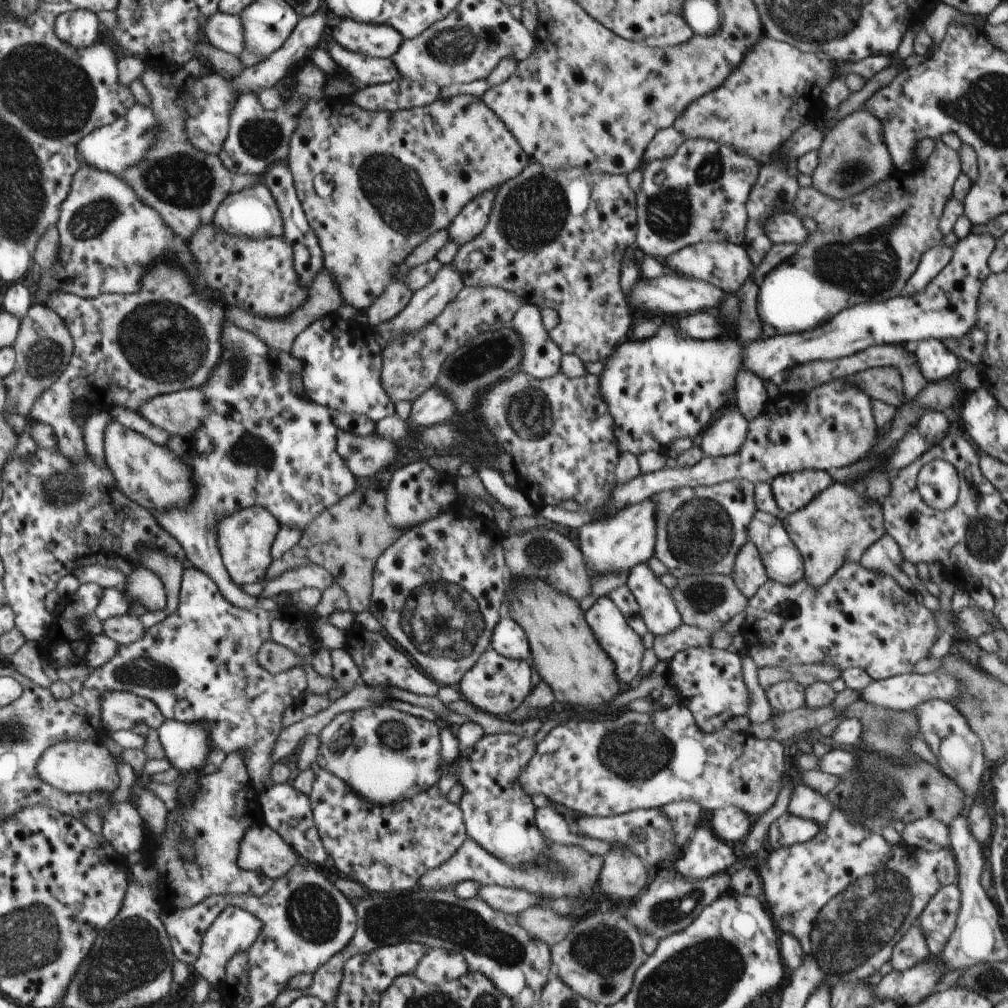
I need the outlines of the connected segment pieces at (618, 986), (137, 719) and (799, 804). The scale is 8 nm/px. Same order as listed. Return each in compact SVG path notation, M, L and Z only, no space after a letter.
M592 910L582 914L584 920L580 920L566 938L558 944L550 947L552 975L564 981L576 994L582 998L591 1000L596 1004L604 1006L613 1005L622 1000L632 988L635 972L642 966L643 962L649 957L644 954L640 946L640 934L634 928L632 922L626 920L627 917L621 916L617 910L604 913L595 913Z
M126 691L105 694L104 699L101 700L101 719L104 721L104 727L110 732L130 731L131 728L140 724L144 724L150 729L157 729L166 720L155 702Z
M798 784L791 792L787 812L811 820L823 829L833 809L827 797L813 791L805 784Z

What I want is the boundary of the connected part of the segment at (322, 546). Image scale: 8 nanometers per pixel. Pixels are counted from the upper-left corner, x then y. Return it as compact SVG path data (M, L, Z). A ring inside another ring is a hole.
M356 488L347 497L342 497L342 500L339 500L335 505L332 505L330 508L327 508L325 511L322 511L319 515L315 516L314 522L310 523L308 527L305 528L304 532L301 534L299 543L296 546L293 546L290 550L285 552L284 557L273 559L269 569L267 570L267 576L264 578L264 581L272 580L278 575L281 575L284 571L295 569L296 567L301 567L304 565L316 565L325 568L328 572L331 572L334 577L334 580L346 591L346 594L349 598L349 611L354 615L360 614L360 612L368 611L371 603L371 592L373 589L373 568L375 567L377 558L391 545L394 544L404 531L395 529L389 524L389 517L387 516L387 504L386 504L386 495L385 491L379 491L375 488Z

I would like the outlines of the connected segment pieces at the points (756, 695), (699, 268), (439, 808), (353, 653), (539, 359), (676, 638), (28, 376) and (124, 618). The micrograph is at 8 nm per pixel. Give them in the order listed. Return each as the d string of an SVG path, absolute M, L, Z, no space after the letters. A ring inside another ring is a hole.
M740 656L743 679L749 690L750 705L747 716L752 723L760 724L766 722L772 716L772 707L767 699L767 691L760 686L757 669L758 666L752 657Z
M728 242L698 243L682 248L677 253L671 254L663 260L668 271L680 272L682 276L690 276L718 286L724 284L724 292L730 296L745 283L753 272L753 264L749 259L750 251L744 246Z
M312 763L311 768L315 779L309 801L324 848L334 860L334 866L348 878L363 884L367 893L391 895L411 892L418 887L419 880L426 872L450 860L468 838L461 808L446 798L431 798L428 793L418 793L398 804L374 806L362 797L358 798L346 782L324 770L318 763Z
M354 622L344 633L344 649L359 668L361 682L377 689L400 689L420 696L437 696L440 685L423 673L382 631L371 632Z
M522 304L511 322L523 348L520 370L539 379L558 374L564 354L543 325L540 309L536 305Z
M680 625L665 635L655 636L653 651L659 661L670 662L678 652L690 647L710 647L712 632L690 625Z
M34 302L27 316L21 320L20 334L13 347L16 349L17 364L16 370L3 379L7 394L4 410L8 414L30 420L33 404L37 403L44 391L50 390L69 366L76 343L68 325L58 316L56 310L49 305Z
M130 612L103 620L102 624L104 634L119 645L129 645L139 641L146 632L145 625L141 623L138 616Z

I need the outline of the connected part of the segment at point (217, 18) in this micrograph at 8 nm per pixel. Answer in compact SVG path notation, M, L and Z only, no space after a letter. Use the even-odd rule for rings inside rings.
M220 10L216 14L207 18L205 27L203 28L203 35L206 36L206 42L212 44L228 54L239 55L244 50L244 31L238 15L227 15Z

